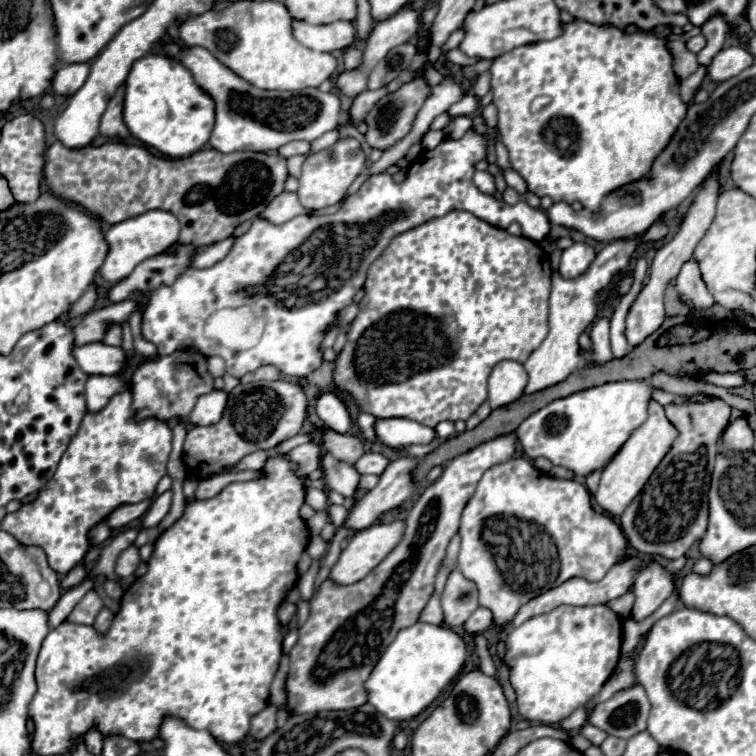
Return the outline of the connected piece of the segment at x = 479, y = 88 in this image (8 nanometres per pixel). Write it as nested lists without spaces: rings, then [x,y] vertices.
[[[484,72],[484,74],[478,76],[478,80],[476,80],[476,84],[474,84],[474,94],[476,94],[478,98],[482,98],[488,90],[490,90],[490,74]]]

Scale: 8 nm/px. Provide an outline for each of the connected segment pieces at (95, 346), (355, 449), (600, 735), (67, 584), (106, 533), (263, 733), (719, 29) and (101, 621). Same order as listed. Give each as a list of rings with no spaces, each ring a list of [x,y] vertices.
[[[102,342],[74,346],[72,354],[78,366],[90,376],[92,374],[104,374],[104,376],[116,374],[118,370],[122,370],[122,364],[124,364],[124,350],[112,348]]]
[[[322,434],[322,446],[324,450],[328,450],[332,456],[336,456],[338,460],[354,466],[360,456],[364,456],[364,442],[356,436],[350,434]]]
[[[584,724],[580,732],[582,732],[582,734],[584,734],[592,744],[596,744],[596,746],[600,746],[600,744],[602,744],[602,740],[608,736],[604,730],[600,730],[600,728],[592,726],[592,724]]]
[[[78,564],[78,566],[74,566],[74,568],[60,580],[60,586],[62,586],[64,590],[68,590],[68,588],[78,586],[84,578],[86,578],[86,570],[84,570],[82,564]]]
[[[100,522],[100,524],[96,524],[88,534],[90,534],[88,540],[90,540],[92,546],[94,546],[94,544],[102,544],[104,540],[110,538],[110,528],[108,528],[106,522]]]
[[[270,702],[262,712],[258,712],[252,718],[252,722],[250,722],[250,738],[254,742],[266,740],[276,730],[276,716],[278,716],[278,706]]]
[[[714,16],[712,20],[708,20],[702,26],[702,34],[706,38],[706,46],[698,52],[698,62],[702,66],[708,66],[712,62],[712,58],[722,50],[726,32],[728,32],[728,26],[724,24],[724,20],[720,16]]]
[[[102,608],[102,610],[98,612],[96,620],[94,620],[94,628],[96,628],[98,632],[106,632],[108,626],[110,626],[110,622],[112,622],[112,618],[114,618],[114,612],[112,612],[110,608]]]

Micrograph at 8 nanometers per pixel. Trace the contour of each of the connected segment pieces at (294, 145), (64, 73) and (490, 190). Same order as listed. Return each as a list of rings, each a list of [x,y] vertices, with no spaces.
[[[288,142],[288,144],[280,146],[276,152],[284,158],[290,158],[296,154],[308,154],[308,150],[310,150],[310,142]]]
[[[78,62],[78,64],[64,64],[58,68],[52,88],[56,94],[62,96],[72,96],[72,92],[76,92],[76,88],[80,88],[80,84],[84,84],[84,80],[88,78],[90,66],[86,62]]]
[[[476,172],[474,174],[474,184],[478,186],[480,192],[494,196],[496,194],[496,184],[494,184],[494,176],[490,172]]]

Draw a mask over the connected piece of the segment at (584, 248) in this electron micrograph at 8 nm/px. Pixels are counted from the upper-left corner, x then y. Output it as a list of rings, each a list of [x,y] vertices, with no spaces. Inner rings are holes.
[[[576,242],[570,248],[562,250],[558,270],[564,278],[576,278],[576,276],[580,276],[580,272],[586,272],[588,264],[594,258],[596,258],[596,252],[592,246],[584,244],[584,242]]]

